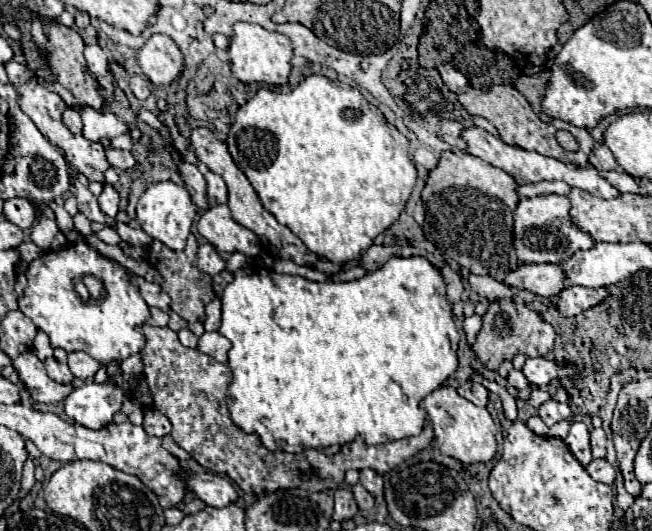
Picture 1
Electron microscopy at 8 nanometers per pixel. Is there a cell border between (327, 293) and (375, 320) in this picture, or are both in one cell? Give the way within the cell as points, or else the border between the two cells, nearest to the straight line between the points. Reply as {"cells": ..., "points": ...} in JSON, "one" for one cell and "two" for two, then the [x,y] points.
{"cells":"one","points":[[343,293],[358,325]]}

